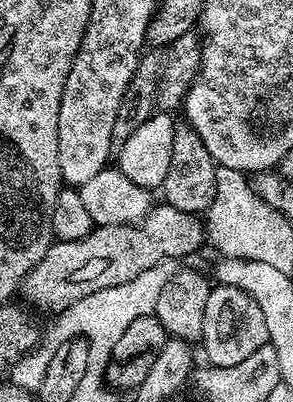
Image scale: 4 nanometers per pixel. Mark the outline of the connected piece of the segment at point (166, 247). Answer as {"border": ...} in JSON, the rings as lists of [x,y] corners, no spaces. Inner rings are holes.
{"border":[[[165,204],[155,205],[142,217],[140,224],[95,226],[84,240],[55,241],[48,252],[44,252],[36,268],[28,272],[20,294],[27,298],[27,303],[35,302],[43,306],[50,316],[57,316],[62,310],[79,305],[84,296],[100,292],[100,288],[136,280],[136,276],[140,276],[140,272],[148,272],[152,264],[179,260],[196,253],[206,241],[206,227],[199,215],[180,212],[180,208]]]}

